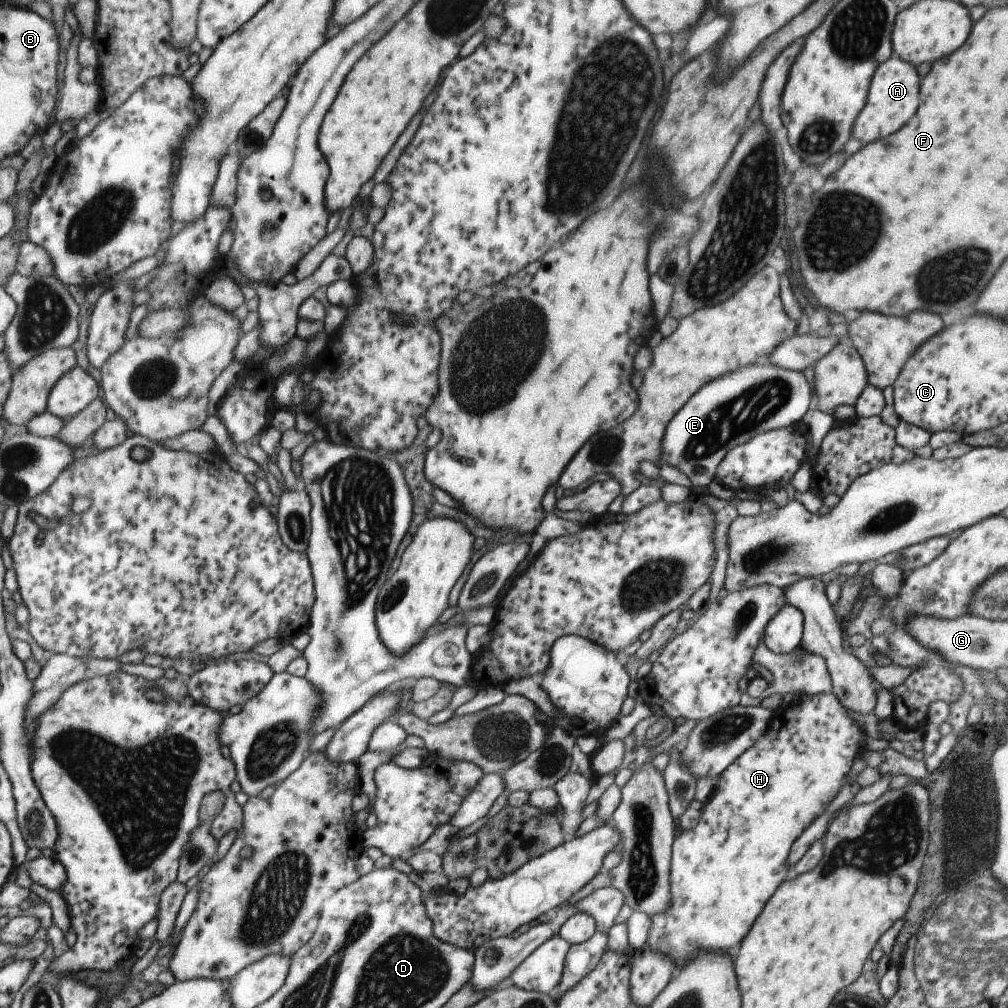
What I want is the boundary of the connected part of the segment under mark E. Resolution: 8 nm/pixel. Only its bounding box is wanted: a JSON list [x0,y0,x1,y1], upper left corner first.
[661,360,811,487]

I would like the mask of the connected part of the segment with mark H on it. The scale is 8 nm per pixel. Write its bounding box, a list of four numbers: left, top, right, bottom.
[647,693,865,969]

